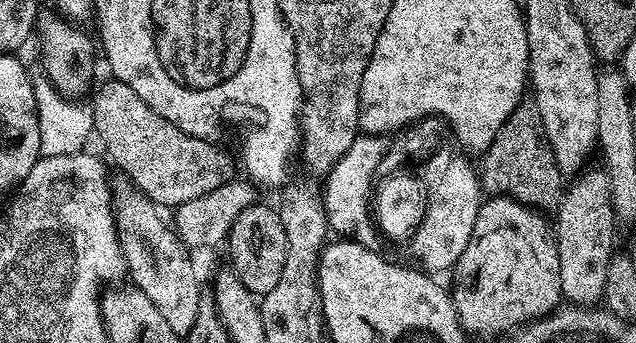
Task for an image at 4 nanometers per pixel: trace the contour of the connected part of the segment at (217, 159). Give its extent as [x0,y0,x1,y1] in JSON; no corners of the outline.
[89,78,237,210]

